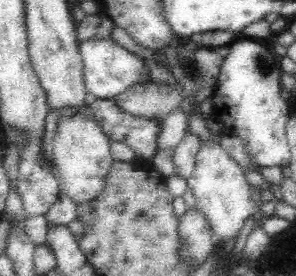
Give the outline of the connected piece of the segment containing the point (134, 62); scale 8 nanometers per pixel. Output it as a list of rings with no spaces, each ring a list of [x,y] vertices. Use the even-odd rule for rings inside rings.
[[[97,37],[81,41],[78,49],[83,63],[83,76],[89,98],[115,98],[129,86],[146,78],[146,68],[142,58],[129,52],[115,40],[99,39]]]

